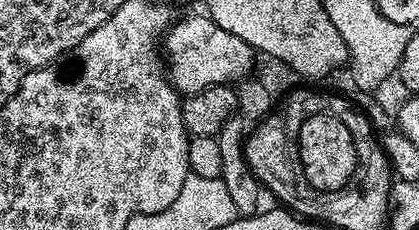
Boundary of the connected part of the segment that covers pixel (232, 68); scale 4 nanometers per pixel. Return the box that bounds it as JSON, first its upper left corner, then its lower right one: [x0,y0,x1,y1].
[163,16,255,96]

